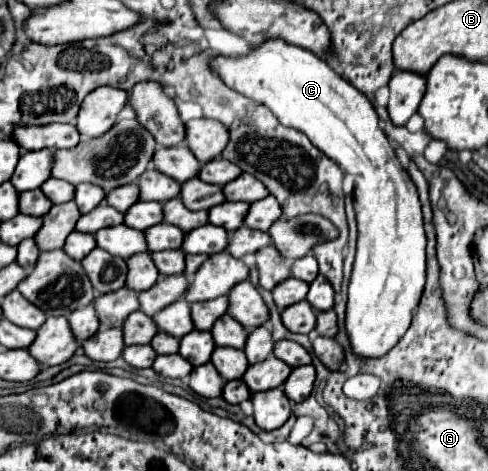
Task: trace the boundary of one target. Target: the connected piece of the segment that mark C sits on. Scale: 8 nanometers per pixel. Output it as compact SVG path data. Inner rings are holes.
M280 38L264 40L242 56L212 56L210 70L232 90L242 96L264 104L288 128L296 128L308 136L308 140L334 160L346 174L354 176L354 210L358 220L358 246L356 260L348 286L346 302L346 334L350 348L360 358L382 358L386 356L410 326L412 314L420 302L420 294L426 280L426 236L422 226L422 212L418 192L410 176L402 170L386 134L378 126L378 114L370 100L334 72L328 62L318 58L314 52L292 46Z

